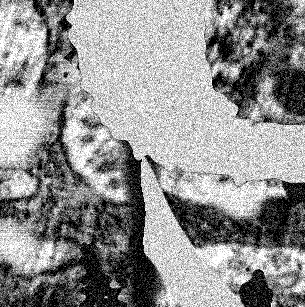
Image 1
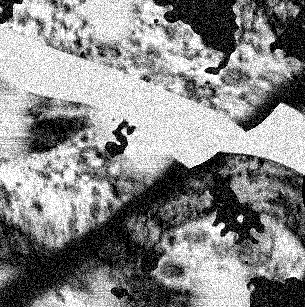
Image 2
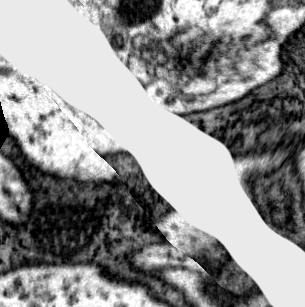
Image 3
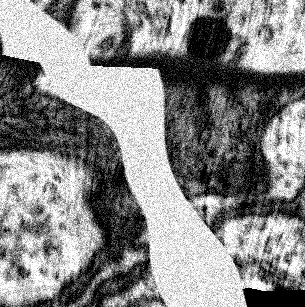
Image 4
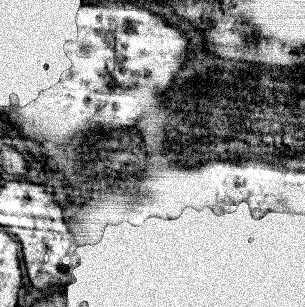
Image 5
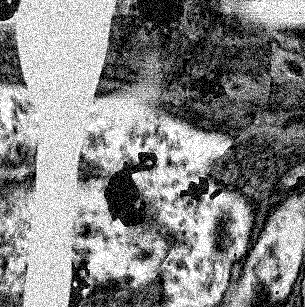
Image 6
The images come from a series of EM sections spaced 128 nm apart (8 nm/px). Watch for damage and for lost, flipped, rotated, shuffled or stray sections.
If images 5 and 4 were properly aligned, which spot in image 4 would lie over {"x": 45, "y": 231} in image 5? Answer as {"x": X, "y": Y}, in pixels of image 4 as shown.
{"x": 280, "y": 163}

